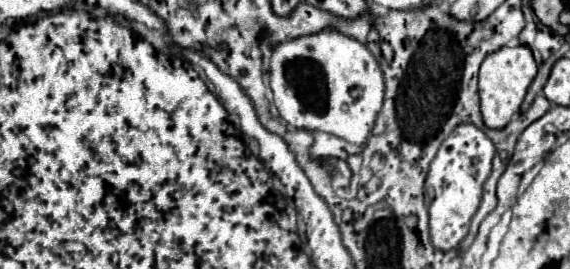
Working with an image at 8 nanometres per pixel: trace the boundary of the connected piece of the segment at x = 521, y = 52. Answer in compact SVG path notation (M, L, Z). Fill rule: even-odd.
M527 46L501 48L495 54L489 54L479 70L479 96L481 96L481 114L487 128L503 128L511 116L521 108L525 92L537 74L537 64Z

